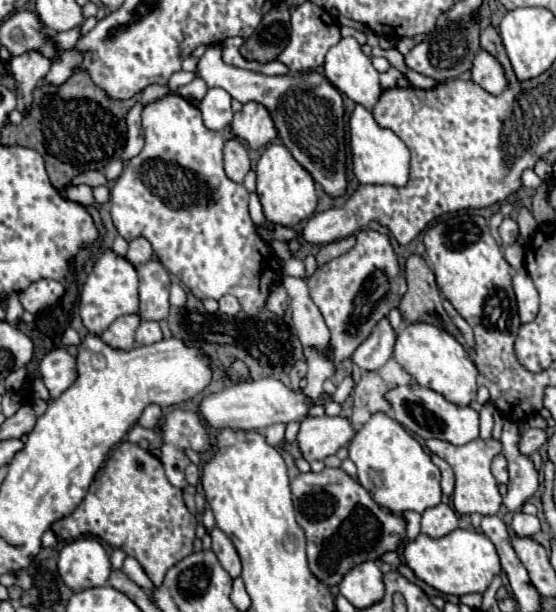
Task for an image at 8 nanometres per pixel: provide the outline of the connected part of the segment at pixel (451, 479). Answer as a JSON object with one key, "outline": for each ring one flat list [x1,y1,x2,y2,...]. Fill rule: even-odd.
{"outline":[[435,454,431,458,439,466,439,470,441,470,441,490,443,490,443,494,451,496,453,494,453,484,455,484,455,476,453,476,451,466,445,460,441,460,439,456,435,456]]}

